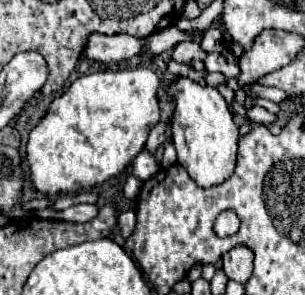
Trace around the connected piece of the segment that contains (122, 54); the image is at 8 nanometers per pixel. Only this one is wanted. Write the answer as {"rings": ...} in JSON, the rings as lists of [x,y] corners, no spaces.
{"rings":[[[92,34],[86,44],[86,58],[96,62],[124,62],[134,56],[140,56],[144,52],[144,44],[148,38],[136,38],[128,34],[116,34],[116,36],[104,36],[104,34]]]}

